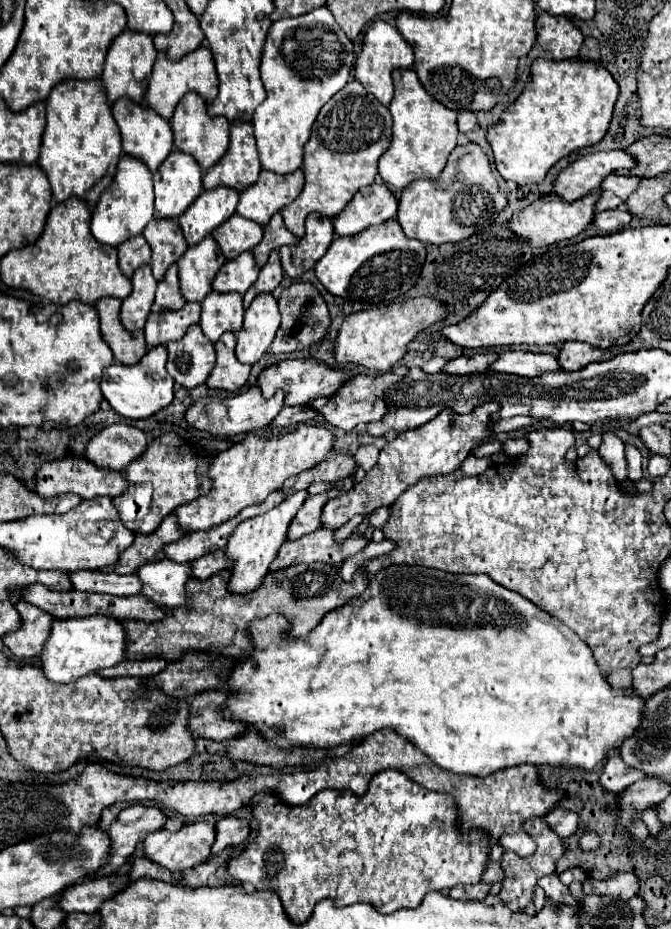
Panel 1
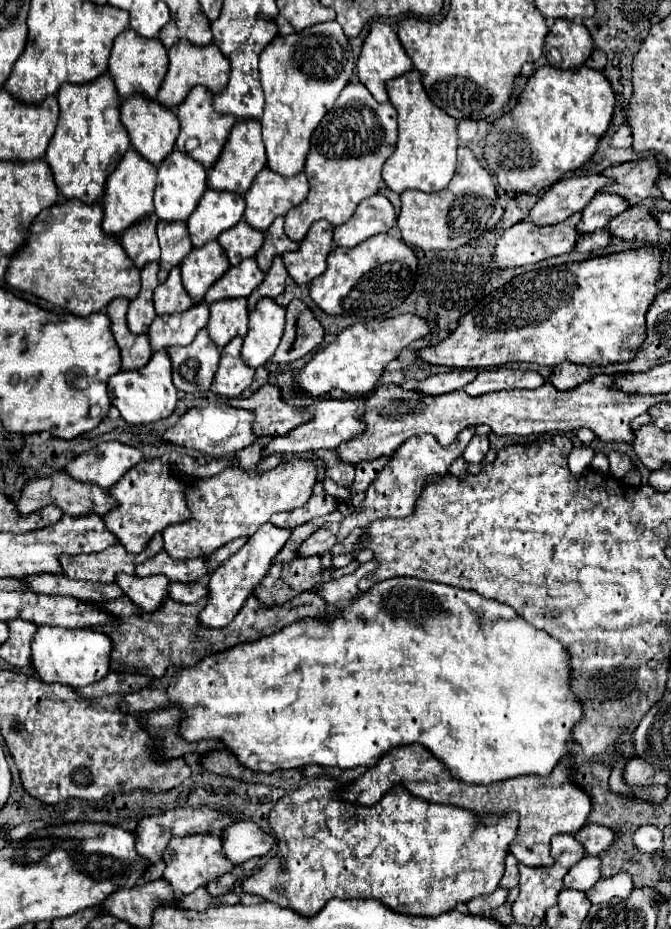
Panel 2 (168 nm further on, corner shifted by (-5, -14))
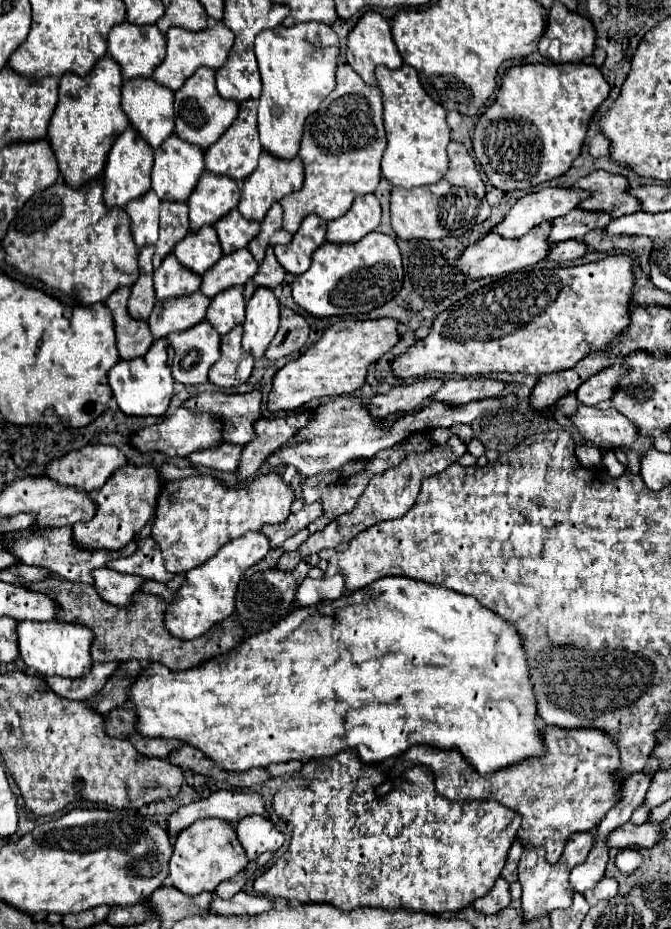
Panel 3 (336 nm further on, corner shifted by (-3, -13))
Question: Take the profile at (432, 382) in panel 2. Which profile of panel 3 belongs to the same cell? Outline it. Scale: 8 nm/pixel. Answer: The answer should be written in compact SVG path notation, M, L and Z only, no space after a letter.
M422 378L414 384L394 386L386 394L376 394L368 400L368 410L376 418L386 418L396 412L410 412L412 408L426 402L432 394L436 394L446 380L442 378Z

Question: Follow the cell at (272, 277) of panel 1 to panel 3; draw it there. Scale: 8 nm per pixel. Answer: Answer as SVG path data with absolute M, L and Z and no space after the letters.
M272 248L266 250L266 258L260 264L256 276L250 278L250 282L246 282L246 286L244 286L244 300L248 302L252 298L252 294L256 292L256 288L260 288L260 286L266 286L266 288L280 286L284 282L284 276L286 276L286 270L278 264L274 250Z

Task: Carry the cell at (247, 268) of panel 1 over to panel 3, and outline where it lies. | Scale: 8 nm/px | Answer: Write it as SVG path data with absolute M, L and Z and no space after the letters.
M242 248L238 252L232 252L228 256L222 256L218 264L214 264L204 276L202 276L202 294L208 298L214 298L218 292L232 288L232 286L244 286L258 270L258 262L252 258L252 254Z

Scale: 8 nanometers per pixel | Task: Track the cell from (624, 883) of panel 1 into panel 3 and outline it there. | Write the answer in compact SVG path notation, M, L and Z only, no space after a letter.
M602 878L602 880L596 884L596 888L584 892L584 896L586 896L586 900L588 900L590 906L598 904L600 900L610 900L610 898L614 898L616 894L618 894L618 882L616 882L614 878Z

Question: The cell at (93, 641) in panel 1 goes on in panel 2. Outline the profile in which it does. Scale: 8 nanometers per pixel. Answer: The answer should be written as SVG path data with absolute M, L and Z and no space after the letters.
M42 625L32 637L32 665L38 677L46 683L62 683L72 689L96 683L108 673L112 643L100 631L64 629Z

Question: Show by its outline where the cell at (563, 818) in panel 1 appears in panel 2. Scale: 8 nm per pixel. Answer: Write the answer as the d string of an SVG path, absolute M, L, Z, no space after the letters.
M584 825L574 837L580 839L580 843L586 847L586 853L600 855L612 847L616 833L604 825Z

